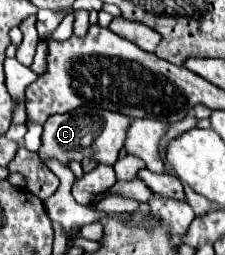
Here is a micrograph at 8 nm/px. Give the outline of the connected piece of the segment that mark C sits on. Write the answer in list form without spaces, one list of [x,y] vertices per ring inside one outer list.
[[[82,106],[66,114],[54,114],[44,124],[42,148],[38,154],[42,160],[56,158],[62,164],[68,164],[70,160],[82,162],[82,158],[86,156],[98,160],[100,164],[114,164],[118,160],[120,148],[124,146],[128,126],[130,126],[130,118],[126,118],[124,114],[94,108],[94,106]]]

